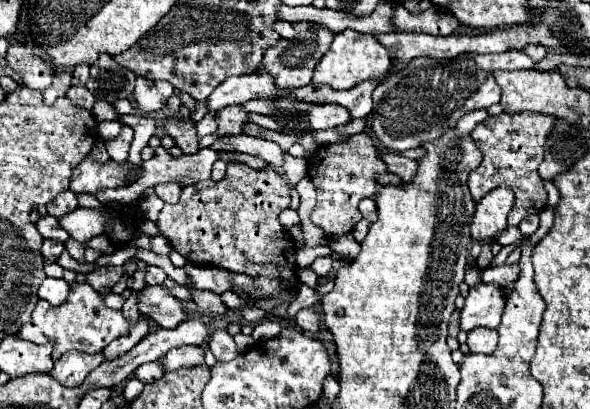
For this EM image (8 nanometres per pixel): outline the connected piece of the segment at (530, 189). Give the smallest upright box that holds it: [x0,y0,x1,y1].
[469,112,555,226]

